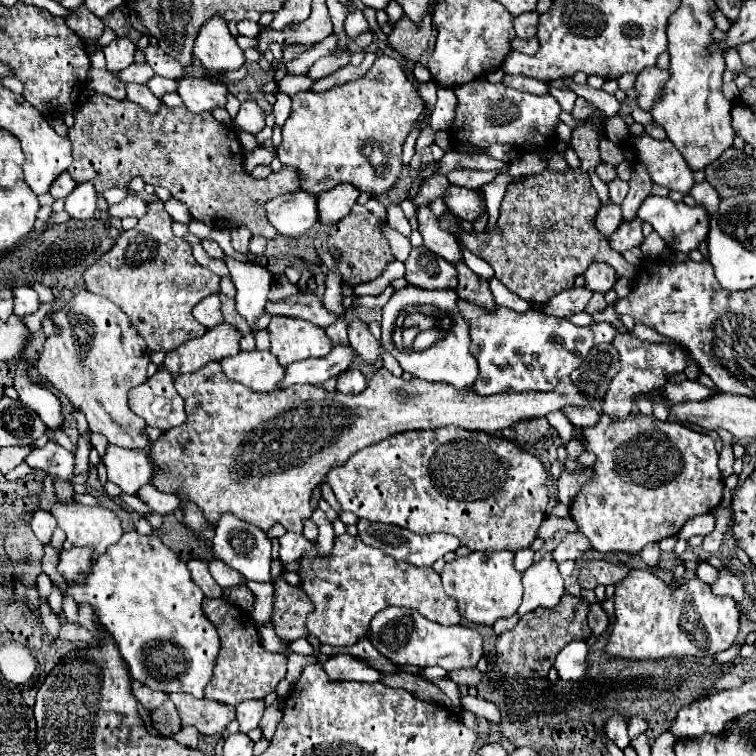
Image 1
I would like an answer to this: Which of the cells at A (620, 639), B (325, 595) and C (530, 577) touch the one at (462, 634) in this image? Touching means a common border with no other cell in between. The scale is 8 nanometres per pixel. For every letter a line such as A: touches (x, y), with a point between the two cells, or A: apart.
A: apart
B: touches (417, 612)
C: apart

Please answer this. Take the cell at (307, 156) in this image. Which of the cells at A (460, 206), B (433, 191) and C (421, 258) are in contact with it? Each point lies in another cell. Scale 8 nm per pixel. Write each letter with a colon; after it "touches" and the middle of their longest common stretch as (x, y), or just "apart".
A: apart
B: apart
C: apart

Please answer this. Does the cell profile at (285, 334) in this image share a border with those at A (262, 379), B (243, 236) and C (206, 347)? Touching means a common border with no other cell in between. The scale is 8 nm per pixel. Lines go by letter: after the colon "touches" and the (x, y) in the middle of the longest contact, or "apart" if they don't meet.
A: touches (276, 358)
B: apart
C: apart

